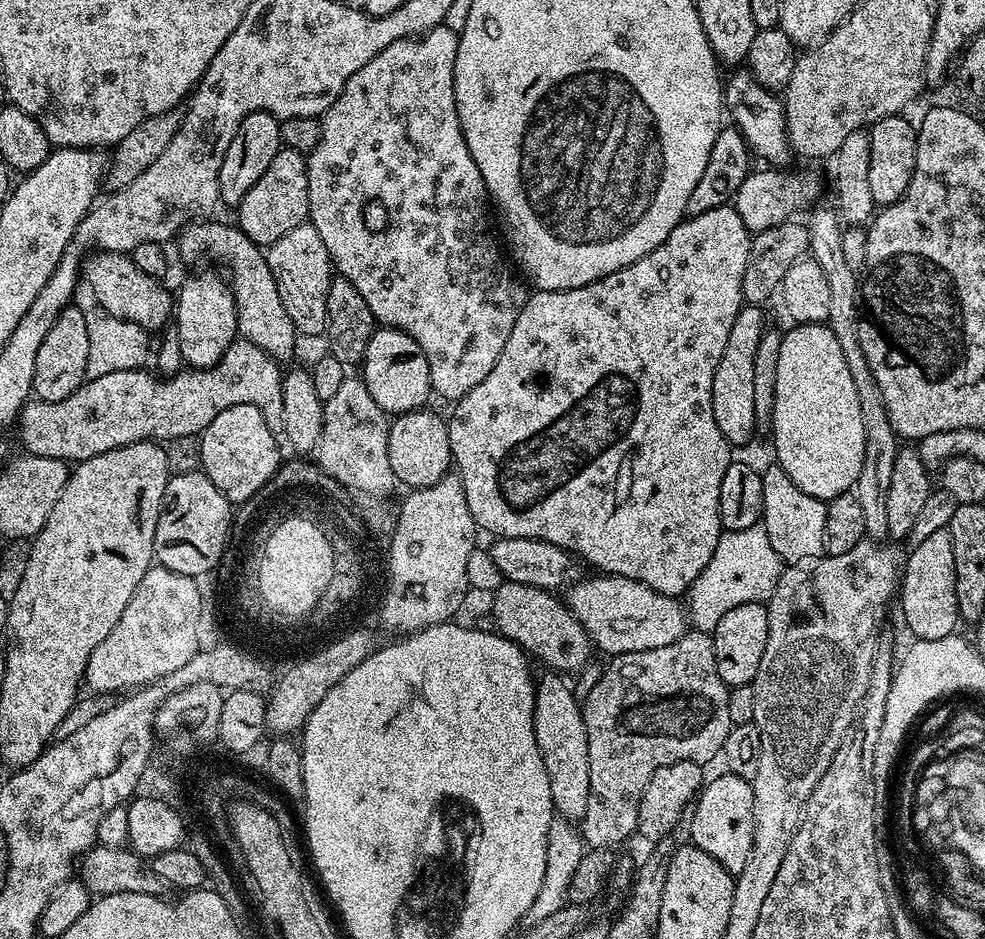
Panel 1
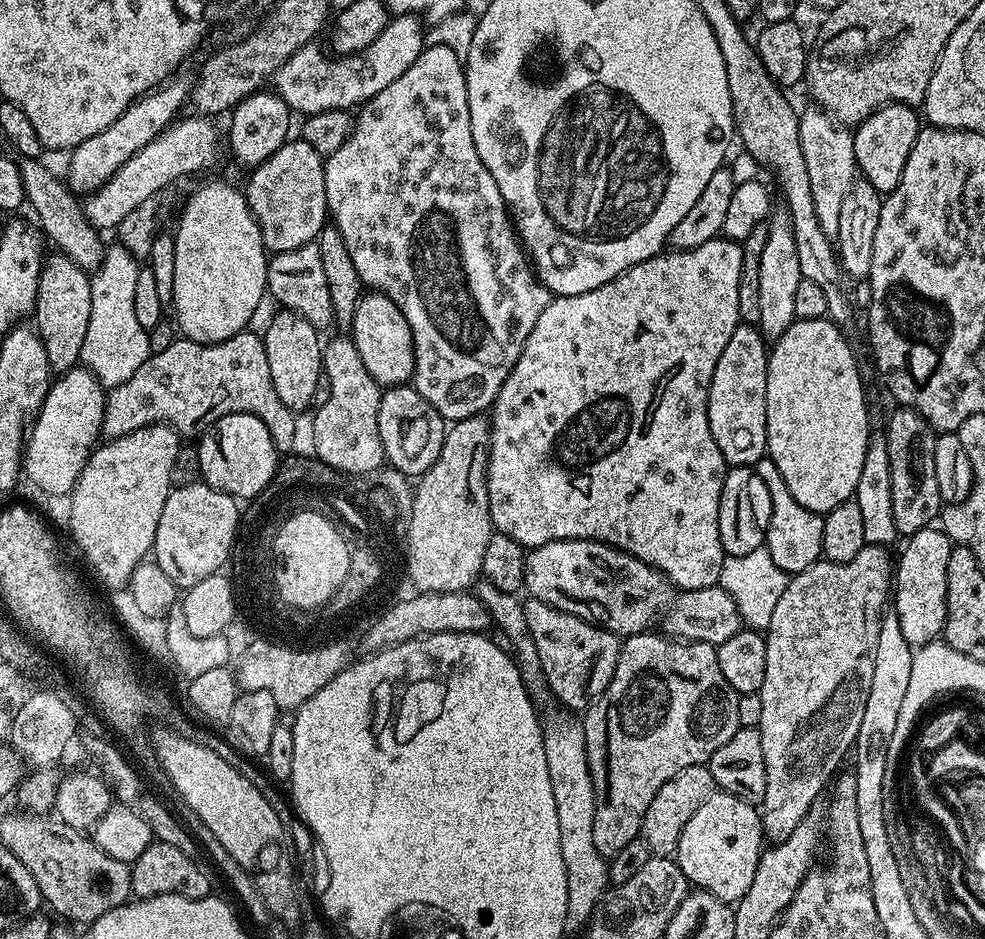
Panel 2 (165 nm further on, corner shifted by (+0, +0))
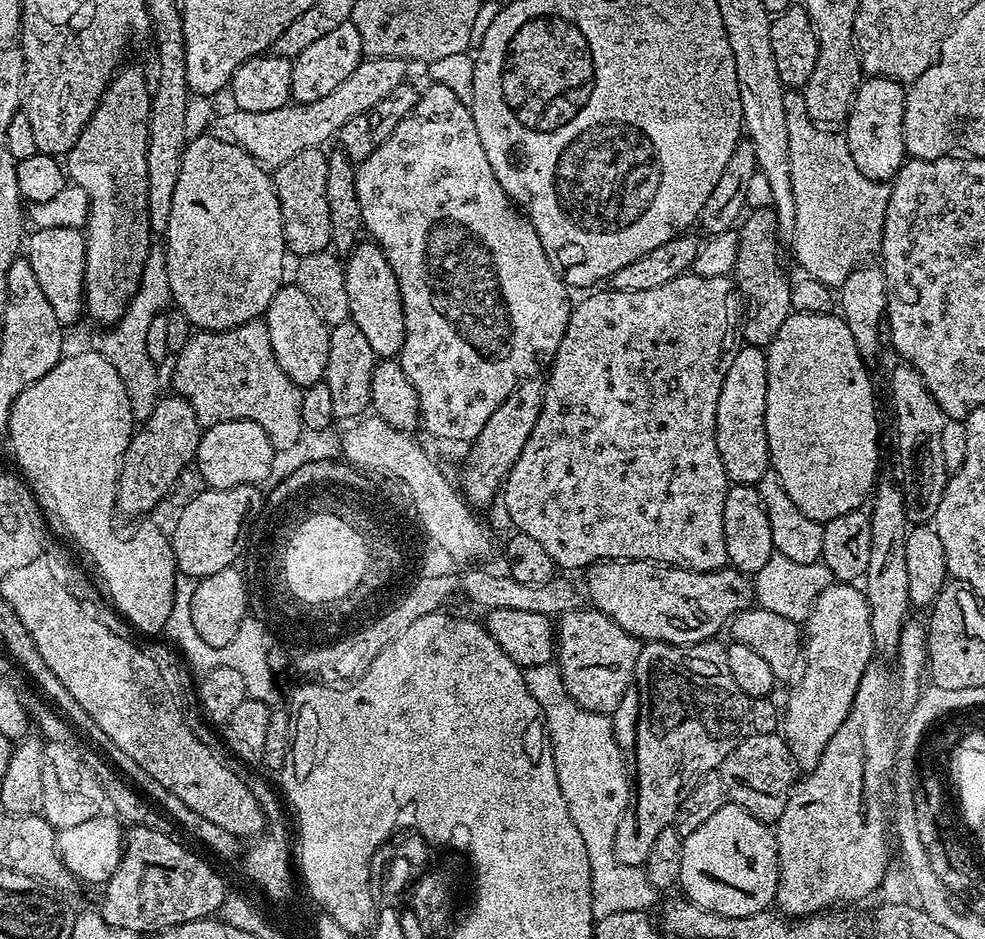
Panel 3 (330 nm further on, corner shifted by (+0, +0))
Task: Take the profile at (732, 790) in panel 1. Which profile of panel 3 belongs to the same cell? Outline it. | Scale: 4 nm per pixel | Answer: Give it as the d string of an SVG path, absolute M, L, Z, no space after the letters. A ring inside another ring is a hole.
M731 802L701 820L680 846L681 893L692 903L723 916L753 916L765 911L776 897L780 877L773 829Z

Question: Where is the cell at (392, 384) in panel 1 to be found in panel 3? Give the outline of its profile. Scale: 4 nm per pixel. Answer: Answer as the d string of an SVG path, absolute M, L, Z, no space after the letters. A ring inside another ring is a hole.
M374 242L367 243L357 243L346 256L344 277L346 298L350 298L348 315L351 323L362 330L363 337L376 357L396 358L404 344L404 307L398 290L398 278L394 270L390 270L384 252Z

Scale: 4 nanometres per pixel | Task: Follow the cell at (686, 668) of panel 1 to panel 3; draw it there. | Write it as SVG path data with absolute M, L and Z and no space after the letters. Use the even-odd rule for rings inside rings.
M713 638L703 640L697 644L661 644L659 642L648 642L641 647L638 659L634 662L634 670L631 671L631 678L628 680L627 688L619 702L619 706L613 709L612 712L613 729L617 737L623 738L623 736L630 735L632 732L631 729L634 728L634 764L636 766L636 776L634 772L634 808L636 804L636 813L632 816L632 833L629 836L622 837L621 840L616 838L611 842L612 852L616 855L618 862L637 866L643 865L645 855L650 846L653 845L654 838L658 834L662 834L662 830L673 823L672 819L675 818L676 811L678 813L681 811L682 793L685 790L691 789L693 783L699 780L701 776L705 776L707 772L716 772L722 761L726 758L726 754L730 754L730 750L734 750L734 746L741 739L742 729L745 727L746 717L748 715L749 697L744 696L742 690L738 690L733 676L730 675L730 666L726 666L725 645L723 643L720 645L718 641L719 639Z

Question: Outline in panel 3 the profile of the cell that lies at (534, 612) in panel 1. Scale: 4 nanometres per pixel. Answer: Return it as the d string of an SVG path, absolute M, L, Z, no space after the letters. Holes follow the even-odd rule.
M573 610L559 617L554 628L554 664L568 697L591 712L608 714L619 706L642 644L609 616L595 610Z

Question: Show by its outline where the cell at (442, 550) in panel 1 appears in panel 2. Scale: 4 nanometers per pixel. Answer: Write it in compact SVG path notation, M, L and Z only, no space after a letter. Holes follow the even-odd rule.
M487 415L471 416L465 420L457 420L444 433L442 450L438 450L438 458L430 470L426 470L424 475L415 481L413 498L413 513L410 514L408 522L408 532L406 539L406 560L412 566L412 572L419 581L419 585L428 588L431 592L467 592L477 583L481 575L482 554L486 554L486 546L490 542L492 533L492 519L490 518L490 498L488 497L488 447L492 441L492 426Z

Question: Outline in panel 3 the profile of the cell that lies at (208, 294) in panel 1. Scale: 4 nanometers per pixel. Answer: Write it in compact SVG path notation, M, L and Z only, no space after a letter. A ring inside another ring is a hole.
M212 135L190 140L185 146L170 209L166 259L171 303L188 319L193 329L226 332L229 328L261 319L268 311L274 294L286 280L286 249L282 214L271 175L243 148L219 135Z

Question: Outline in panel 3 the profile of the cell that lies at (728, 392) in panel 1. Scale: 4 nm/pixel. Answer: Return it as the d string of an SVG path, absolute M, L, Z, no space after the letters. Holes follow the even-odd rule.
M740 346L734 362L726 370L722 394L716 411L716 445L732 484L755 485L770 471L768 435L766 434L766 394L768 393L768 357L765 349Z

